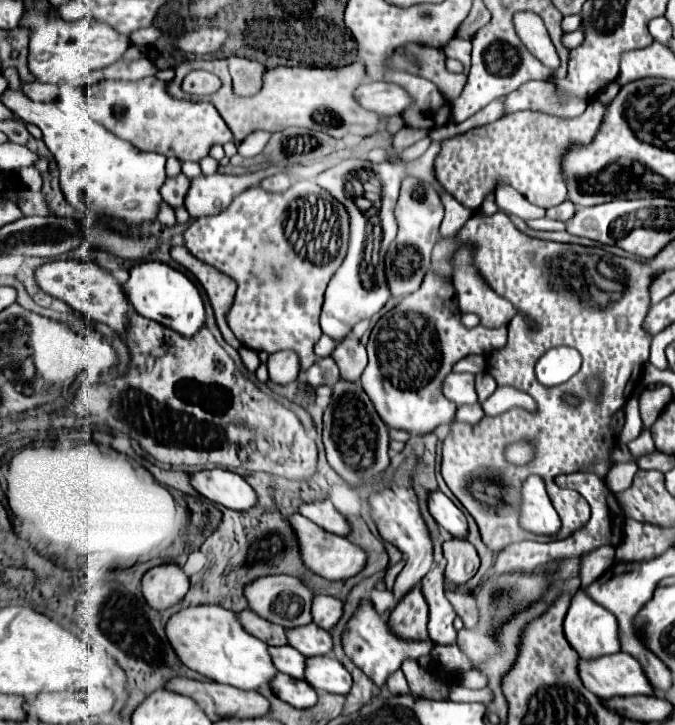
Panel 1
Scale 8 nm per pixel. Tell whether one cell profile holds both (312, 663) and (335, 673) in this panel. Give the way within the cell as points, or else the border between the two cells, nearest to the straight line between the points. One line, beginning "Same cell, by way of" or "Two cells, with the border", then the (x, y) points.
Same cell, by way of (324, 667)

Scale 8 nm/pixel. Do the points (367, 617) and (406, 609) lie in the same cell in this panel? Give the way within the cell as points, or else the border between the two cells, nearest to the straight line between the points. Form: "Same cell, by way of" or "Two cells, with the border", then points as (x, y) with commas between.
Two cells, with the border (386, 617), (387, 624), (389, 624), (391, 630), (393, 630), (395, 634), (401, 636), (401, 638), (406, 638), (407, 640), (429, 639)

